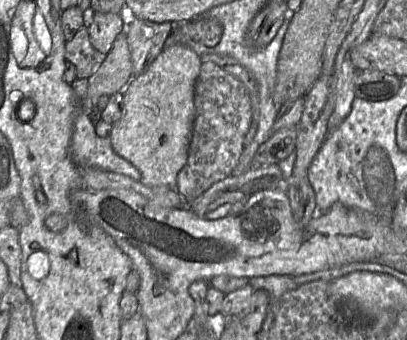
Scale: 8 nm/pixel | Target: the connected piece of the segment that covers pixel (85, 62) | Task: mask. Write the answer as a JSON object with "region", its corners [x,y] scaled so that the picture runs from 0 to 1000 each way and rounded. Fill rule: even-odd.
{"region":[[[214,71],[160,126],[160,176],[184,194],[187,229],[192,232],[216,235],[260,168],[263,162],[229,138]]]}

